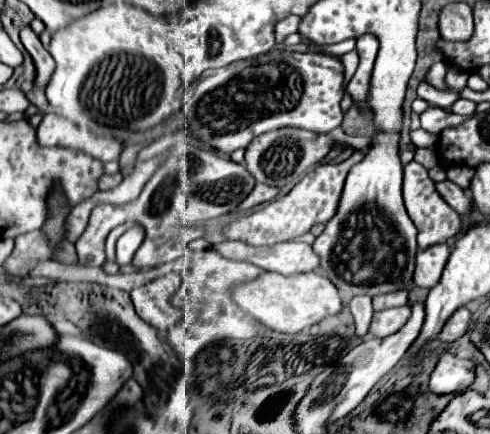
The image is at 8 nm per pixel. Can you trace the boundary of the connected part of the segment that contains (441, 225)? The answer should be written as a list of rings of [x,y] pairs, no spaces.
[[[415,160],[403,166],[403,200],[405,200],[409,218],[419,228],[419,248],[421,250],[453,238],[461,230],[459,214],[437,194],[435,182],[427,176],[427,170]]]

